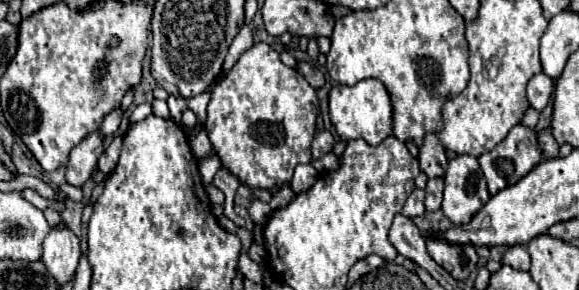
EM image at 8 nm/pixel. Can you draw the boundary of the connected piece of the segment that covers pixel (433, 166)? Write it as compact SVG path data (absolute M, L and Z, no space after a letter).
M427 134L423 146L419 148L419 166L429 178L443 178L447 170L445 148L435 134Z

